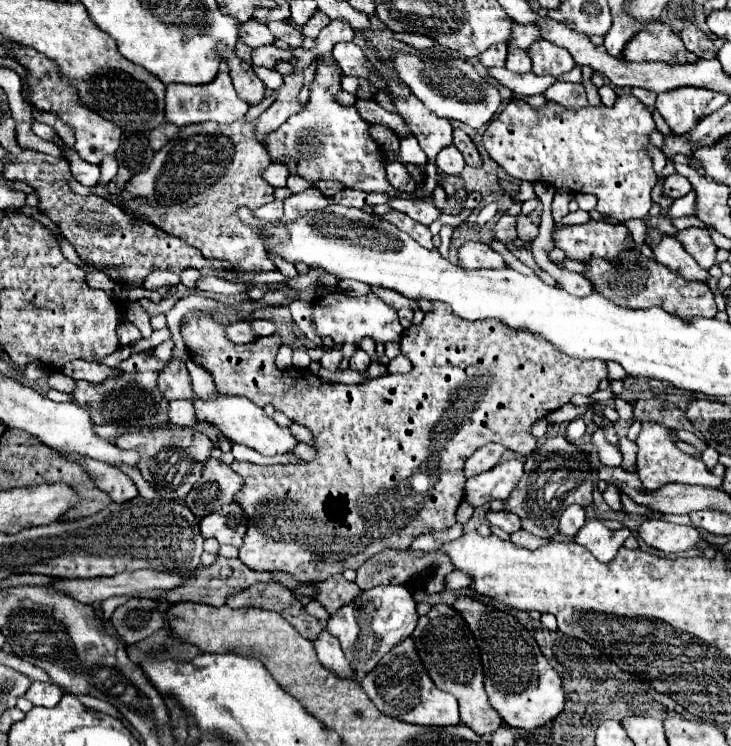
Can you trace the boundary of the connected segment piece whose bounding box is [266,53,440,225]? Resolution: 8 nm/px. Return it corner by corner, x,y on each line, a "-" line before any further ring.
320,55
316,77
310,85
310,99
304,109
290,117
280,129
268,135
266,151
272,163
282,163
282,157
292,157
296,161
296,175
316,183
316,181
338,181
346,189
358,189
364,193
386,193
390,195
388,205
396,211
406,213
410,219
432,225
440,217
440,209
424,203
424,201
410,201
396,197
396,189
386,179
386,155
380,151
380,145
370,137
370,123
360,117
356,107
344,107
336,101
340,87
342,73
336,69
332,55

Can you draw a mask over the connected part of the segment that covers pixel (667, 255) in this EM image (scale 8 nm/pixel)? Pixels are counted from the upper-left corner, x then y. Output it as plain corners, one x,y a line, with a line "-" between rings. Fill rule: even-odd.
664,237
664,241
656,241
656,245
650,245
650,249
658,263
674,269
682,277
692,281
708,281
710,273
696,265
696,261
684,251
676,237

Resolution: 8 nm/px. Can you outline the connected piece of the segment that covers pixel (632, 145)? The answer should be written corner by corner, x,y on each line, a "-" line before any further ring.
622,95
616,105
610,107
586,107
586,109
566,109
558,103
546,101
544,107
530,107
524,101
512,99
496,119
490,121
484,131
482,145
486,153
514,179
520,181
546,181
554,189
568,193
592,193
598,197
598,213
614,217
618,221
642,219
652,207
650,193
658,183
652,169
652,161
646,153
650,131
656,129
652,113
634,95

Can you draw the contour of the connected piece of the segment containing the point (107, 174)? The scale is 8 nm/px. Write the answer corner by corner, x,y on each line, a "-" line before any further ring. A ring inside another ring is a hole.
106,157
106,159
104,159
104,163
100,165
100,169
102,169
102,175
100,175
98,185
108,185
108,183
114,179
116,171
118,171
116,159
114,159
114,157

